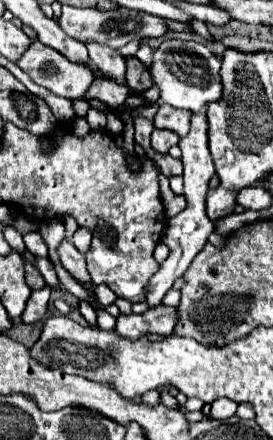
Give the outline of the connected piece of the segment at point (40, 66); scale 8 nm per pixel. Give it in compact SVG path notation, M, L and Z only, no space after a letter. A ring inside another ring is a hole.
M35 41L17 63L37 85L67 99L79 99L91 87L95 73L85 63L73 63L59 51Z

